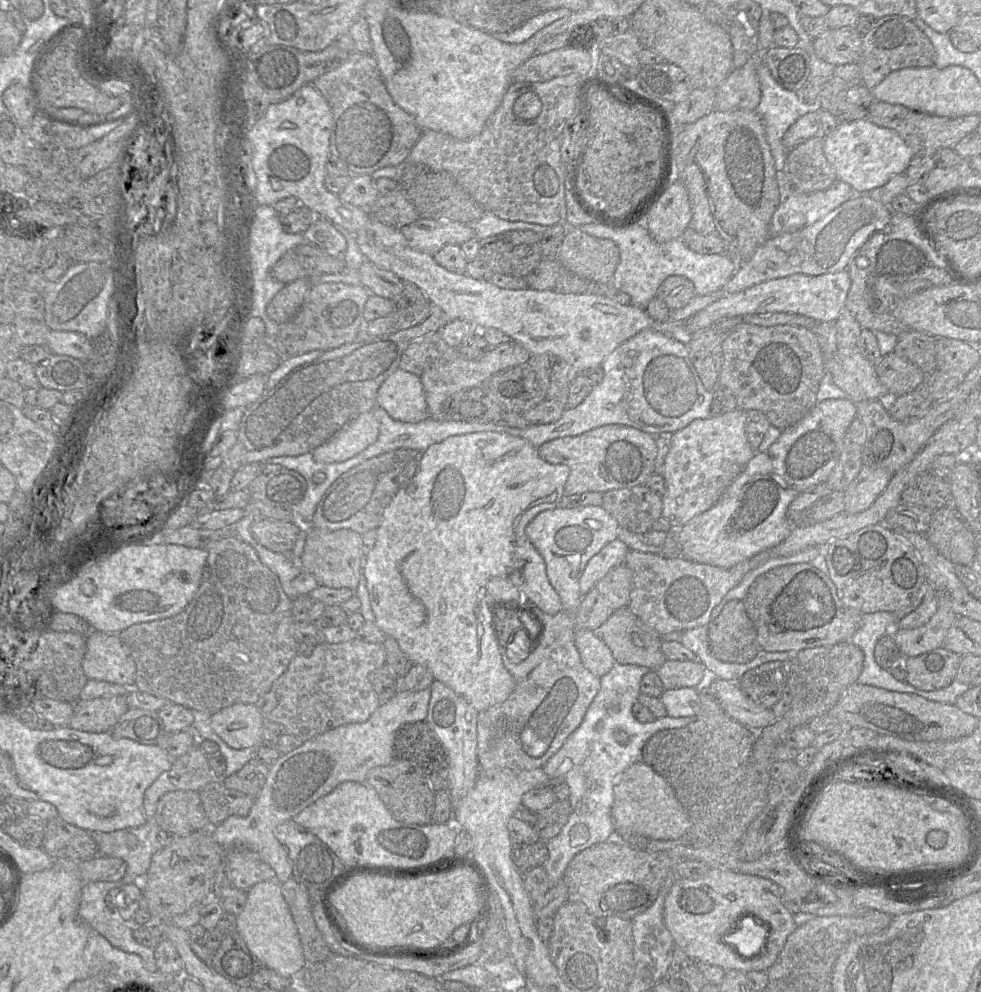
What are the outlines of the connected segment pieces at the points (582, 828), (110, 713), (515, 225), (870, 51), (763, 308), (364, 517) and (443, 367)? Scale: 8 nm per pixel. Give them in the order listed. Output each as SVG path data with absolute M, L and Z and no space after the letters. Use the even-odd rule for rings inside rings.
M616 662L612 669L600 677L600 688L589 705L585 716L578 726L566 739L562 747L544 764L543 770L549 779L564 780L570 789L569 801L571 814L556 837L546 840L548 858L543 867L547 872L550 887L563 881L564 872L571 860L581 851L593 845L617 839L612 818L614 802L614 786L617 778L632 764L643 762L643 755L647 750L647 741L657 732L667 729L680 728L692 722L693 717L670 717L668 715L654 718L650 722L638 721L632 712L632 706L638 702L641 694L640 681L649 668L632 664Z
M125 696L78 699L68 726L86 732L110 731L128 709Z
M490 213L482 214L477 221L469 225L474 232L474 240L481 240L513 230L530 230L542 234L551 227L522 221L504 220Z
M899 15L882 17L863 35L863 52L858 65L862 84L872 89L890 73L906 68L927 68L935 63L935 50L927 35L913 20Z
M847 270L824 275L794 274L788 277L765 281L739 292L728 294L707 305L685 321L689 333L709 327L715 322L731 317L744 317L749 314L765 312L784 312L799 314L815 319L817 322L834 322L846 307L851 287Z
M401 448L370 458L343 473L325 492L317 504L311 527L326 530L350 530L359 534L377 528L392 498L403 484L399 483L404 467L416 461L417 469L424 451Z
M509 341L492 347L482 358L467 360L462 357L440 359L429 365L420 375L428 416L438 415L441 404L451 395L463 390L480 388L486 380L508 367L527 364L529 352L519 343Z

